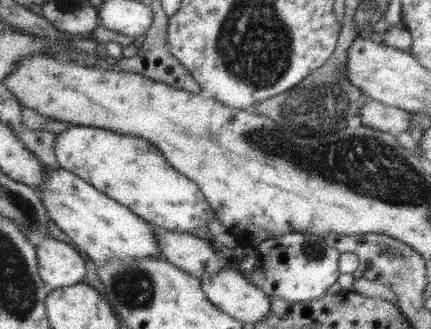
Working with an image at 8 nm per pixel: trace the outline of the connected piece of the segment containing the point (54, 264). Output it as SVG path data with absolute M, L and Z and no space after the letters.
M45 238L36 247L40 276L50 289L77 285L85 279L85 259L69 243Z

